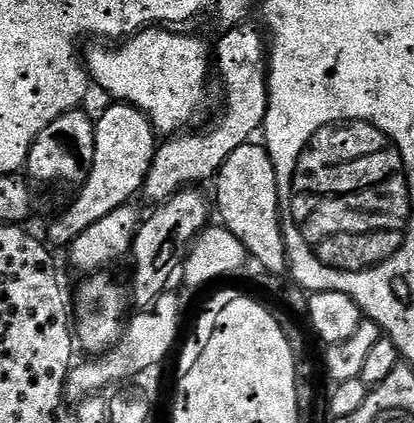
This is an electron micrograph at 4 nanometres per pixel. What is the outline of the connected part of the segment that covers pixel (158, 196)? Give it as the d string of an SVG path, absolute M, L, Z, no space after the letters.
M234 23L215 44L212 57L216 62L216 73L222 76L222 85L226 88L226 110L222 118L211 129L203 133L186 131L175 136L167 145L157 146L157 153L151 169L147 173L144 196L165 203L177 193L191 187L198 187L201 181L217 178L223 163L236 151L236 147L247 144L254 132L261 130L266 123L266 112L270 102L270 70L268 68L268 45L251 23Z

